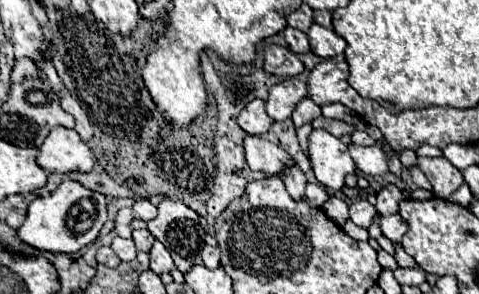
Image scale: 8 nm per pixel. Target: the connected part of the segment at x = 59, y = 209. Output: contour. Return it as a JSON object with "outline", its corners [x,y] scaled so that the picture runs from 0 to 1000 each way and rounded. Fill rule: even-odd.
{"outline":[[[140,609],[98,670],[77,670],[56,711],[56,745],[40,772],[44,820],[106,861],[161,861],[169,840],[194,827],[223,752],[223,670],[190,650],[165,616]]]}

